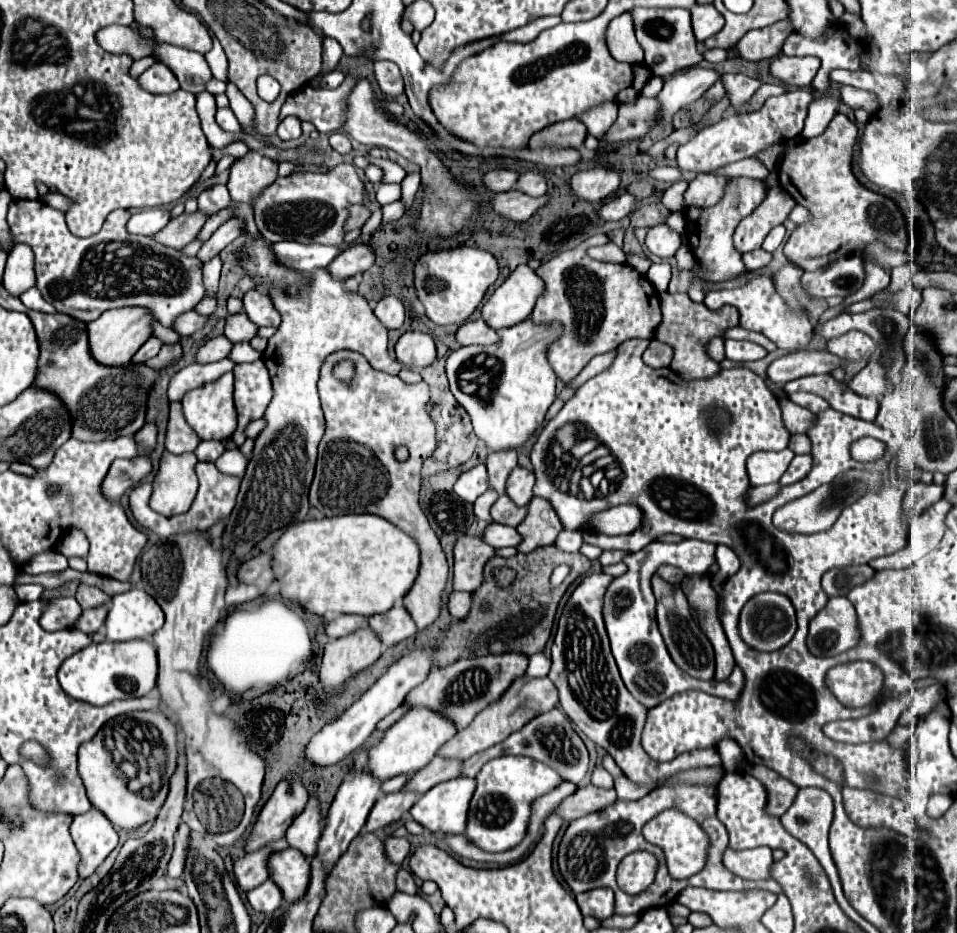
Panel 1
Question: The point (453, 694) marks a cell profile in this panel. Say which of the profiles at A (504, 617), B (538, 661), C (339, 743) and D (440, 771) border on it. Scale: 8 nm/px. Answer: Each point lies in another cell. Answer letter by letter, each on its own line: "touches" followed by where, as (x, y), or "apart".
A: touches (482, 656)
B: touches (527, 666)
C: touches (416, 686)
D: apart

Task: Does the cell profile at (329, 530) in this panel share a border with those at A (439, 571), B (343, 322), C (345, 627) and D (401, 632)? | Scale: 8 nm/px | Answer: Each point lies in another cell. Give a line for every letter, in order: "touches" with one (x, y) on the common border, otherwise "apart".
A: touches (397, 528)
B: touches (296, 522)
C: touches (360, 615)
D: touches (385, 611)

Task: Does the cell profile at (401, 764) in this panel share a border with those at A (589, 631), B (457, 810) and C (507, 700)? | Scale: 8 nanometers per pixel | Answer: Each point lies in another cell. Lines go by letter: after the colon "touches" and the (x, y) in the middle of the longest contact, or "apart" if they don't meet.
A: apart
B: apart
C: touches (446, 742)

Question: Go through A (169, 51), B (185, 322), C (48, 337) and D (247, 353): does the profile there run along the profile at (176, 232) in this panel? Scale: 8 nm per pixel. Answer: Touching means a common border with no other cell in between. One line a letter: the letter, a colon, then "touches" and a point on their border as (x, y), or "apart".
A: apart
B: apart
C: apart
D: apart

